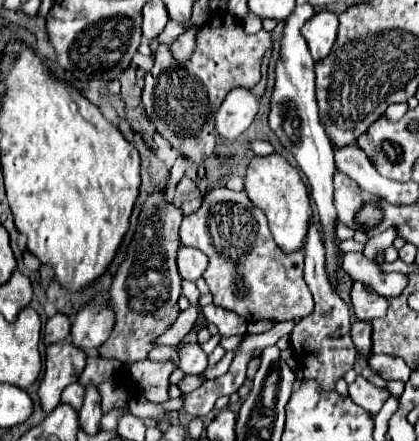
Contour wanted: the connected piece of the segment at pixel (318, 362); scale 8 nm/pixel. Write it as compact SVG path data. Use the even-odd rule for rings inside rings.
M311 217L309 233L305 237L305 283L313 293L315 309L311 315L303 317L293 333L291 333L291 347L299 365L305 369L305 379L319 381L321 389L335 389L335 381L345 375L355 363L357 349L351 341L351 313L345 301L331 289L331 281L327 281L327 273L323 273L323 241Z

